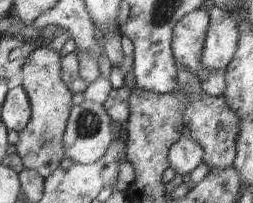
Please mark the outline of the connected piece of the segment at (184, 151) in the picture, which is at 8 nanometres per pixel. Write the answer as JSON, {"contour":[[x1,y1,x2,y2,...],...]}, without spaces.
{"contour":[[182,135,175,144,170,146,167,166,187,179,189,174,203,162,203,155,204,150,197,141,188,135]]}

